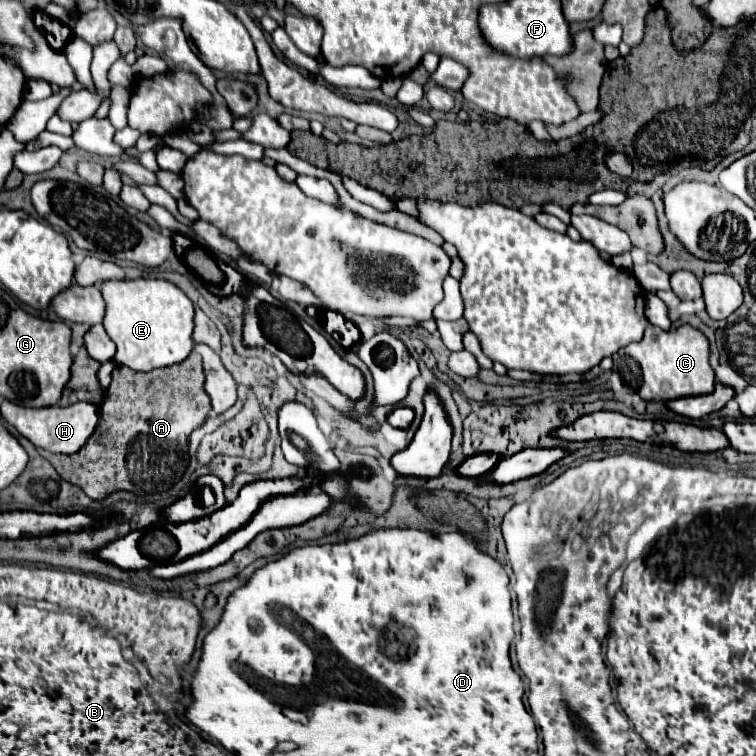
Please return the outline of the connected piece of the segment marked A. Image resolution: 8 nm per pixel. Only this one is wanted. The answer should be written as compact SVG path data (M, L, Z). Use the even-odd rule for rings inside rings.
M196 351L182 363L154 369L150 373L136 373L124 365L114 367L112 385L108 387L108 395L100 403L100 419L86 441L86 445L72 453L72 455L56 455L44 449L38 449L42 457L46 457L54 469L70 483L76 483L84 489L84 493L92 499L102 499L112 491L128 489L136 495L166 491L178 481L188 465L188 435L200 427L210 411L210 397L204 391L204 373L202 373L202 359Z

